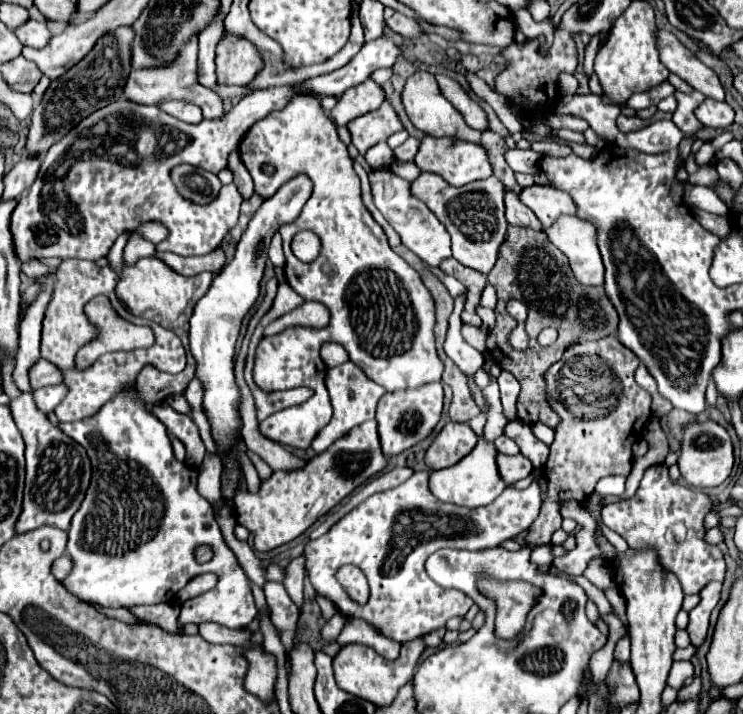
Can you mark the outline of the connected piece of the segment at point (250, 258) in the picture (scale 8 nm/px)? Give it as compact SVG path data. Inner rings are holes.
M296 176L286 182L272 198L264 200L254 218L248 224L248 230L242 234L236 254L232 262L228 262L220 274L216 274L210 290L198 300L194 306L194 314L190 318L190 352L196 360L196 378L200 378L204 386L204 412L212 426L212 438L216 442L218 456L224 458L222 470L222 498L234 508L234 490L242 486L242 462L238 456L240 436L240 390L234 380L234 350L240 336L242 318L250 312L260 296L260 280L264 276L264 266L268 262L268 246L278 228L286 222L294 222L312 194L312 182L306 176Z

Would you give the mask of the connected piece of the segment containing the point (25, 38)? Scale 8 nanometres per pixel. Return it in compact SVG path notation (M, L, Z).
M32 18L24 26L16 28L14 32L16 32L16 36L20 38L20 42L24 46L32 46L32 48L42 48L52 38L46 22L44 20L32 20Z

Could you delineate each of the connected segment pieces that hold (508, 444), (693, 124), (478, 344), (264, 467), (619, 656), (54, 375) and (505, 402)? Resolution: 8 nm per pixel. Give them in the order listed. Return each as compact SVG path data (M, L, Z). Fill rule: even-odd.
M508 436L496 438L496 450L502 452L502 454L510 454L510 456L520 452L520 450L518 450L518 444L516 444L512 438L508 438Z
M678 96L677 108L673 113L672 121L684 134L694 134L702 126L694 116L694 110L701 103L698 102L696 96Z
M463 324L461 329L461 334L463 338L468 342L471 346L476 348L481 352L485 352L487 350L486 347L486 339L487 334L484 333L480 328L470 326L468 324Z
M250 452L250 460L252 460L252 464L256 466L256 470L258 470L258 476L260 476L260 480L264 480L264 478L268 478L268 474L272 472L270 470L270 466L258 456L258 454L254 454L254 452Z
M622 638L618 644L616 644L616 650L614 650L614 658L618 662L630 662L630 640L628 638Z
M40 358L36 362L36 366L30 368L30 386L36 390L40 386L54 386L62 382L62 374L58 370L58 366L46 362L44 358Z
M500 372L498 376L498 386L500 386L500 399L503 407L504 415L510 420L516 420L516 403L518 392L520 392L520 384L518 380L510 374L510 372Z

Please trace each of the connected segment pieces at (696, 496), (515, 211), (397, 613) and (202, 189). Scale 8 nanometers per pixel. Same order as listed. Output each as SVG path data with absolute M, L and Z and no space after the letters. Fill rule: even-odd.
M656 464L644 472L634 498L604 506L600 516L630 548L656 548L660 564L678 576L684 594L698 594L708 582L722 582L726 574L726 562L720 548L704 540L704 516L712 506L708 494L674 482L668 474L668 466Z
M508 190L506 192L506 218L512 226L528 226L528 228L534 228L534 230L542 230L542 224L538 222L536 214L530 214L528 206L524 206L516 192Z
M414 472L404 484L370 496L340 518L326 534L304 546L306 570L312 586L332 600L342 614L370 622L386 638L400 644L442 628L450 618L464 616L474 604L464 592L442 588L428 580L424 562L432 552L440 548L472 552L498 548L502 542L526 532L538 518L542 504L536 480L524 490L506 486L488 506L460 508L438 502L428 490L428 476L428 472ZM344 564L354 564L366 574L370 584L370 598L366 604L354 602L346 590L338 586L334 574Z
M190 164L176 166L172 170L172 180L174 180L178 192L196 204L212 202L222 188L216 174L196 168L196 166L190 166Z

